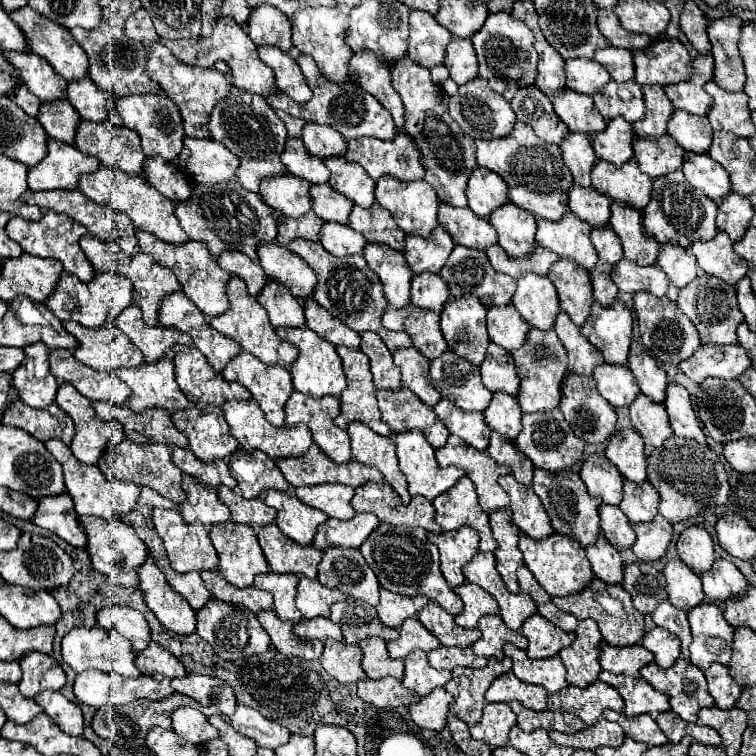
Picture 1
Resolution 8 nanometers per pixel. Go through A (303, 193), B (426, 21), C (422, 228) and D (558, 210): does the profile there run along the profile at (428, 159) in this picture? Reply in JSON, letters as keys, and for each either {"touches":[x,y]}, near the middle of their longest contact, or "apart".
{"A":"apart","B":{"touches":[416,63]},"C":{"touches":[432,188]},"D":{"touches":[476,153]}}

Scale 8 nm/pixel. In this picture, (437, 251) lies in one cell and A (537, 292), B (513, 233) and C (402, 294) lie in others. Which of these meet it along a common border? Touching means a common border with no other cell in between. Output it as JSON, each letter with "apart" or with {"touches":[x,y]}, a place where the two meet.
{"A":"apart","B":"apart","C":{"touches":[408,265]}}

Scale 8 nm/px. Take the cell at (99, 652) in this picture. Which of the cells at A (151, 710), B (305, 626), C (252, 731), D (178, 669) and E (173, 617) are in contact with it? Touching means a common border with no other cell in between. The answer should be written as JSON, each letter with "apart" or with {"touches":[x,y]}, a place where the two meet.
{"A":"apart","B":"apart","C":"apart","D":{"touches":[135,664]},"E":"apart"}

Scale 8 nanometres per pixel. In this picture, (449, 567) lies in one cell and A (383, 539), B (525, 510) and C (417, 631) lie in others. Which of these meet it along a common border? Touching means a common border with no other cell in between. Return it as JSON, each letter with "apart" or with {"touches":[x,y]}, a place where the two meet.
{"A":{"touches":[439,561]},"B":"apart","C":"apart"}

